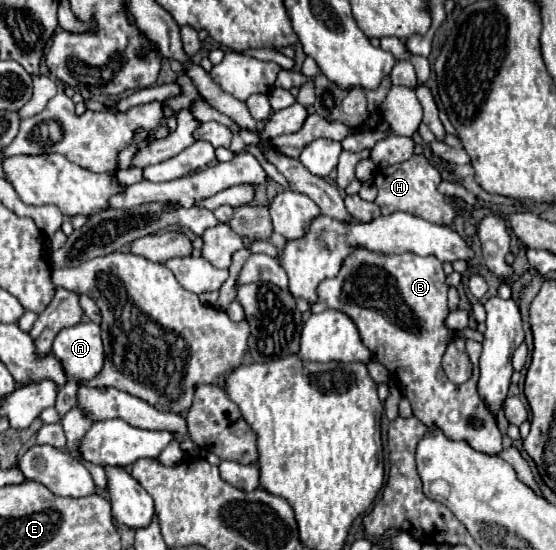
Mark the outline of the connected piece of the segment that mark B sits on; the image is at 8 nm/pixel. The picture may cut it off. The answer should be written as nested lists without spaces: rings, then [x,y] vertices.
[[[356,248],[356,252],[344,260],[338,276],[320,284],[318,302],[312,304],[310,310],[322,312],[334,308],[354,320],[372,358],[384,364],[392,374],[400,372],[394,380],[404,388],[404,396],[412,404],[418,420],[426,426],[440,428],[450,440],[464,440],[478,452],[496,454],[502,450],[502,434],[492,410],[476,390],[482,346],[478,342],[468,344],[474,364],[472,382],[456,386],[442,370],[442,356],[446,346],[454,340],[454,330],[446,326],[448,288],[442,262],[436,260],[436,256],[380,256],[378,252],[368,252],[368,248]]]

